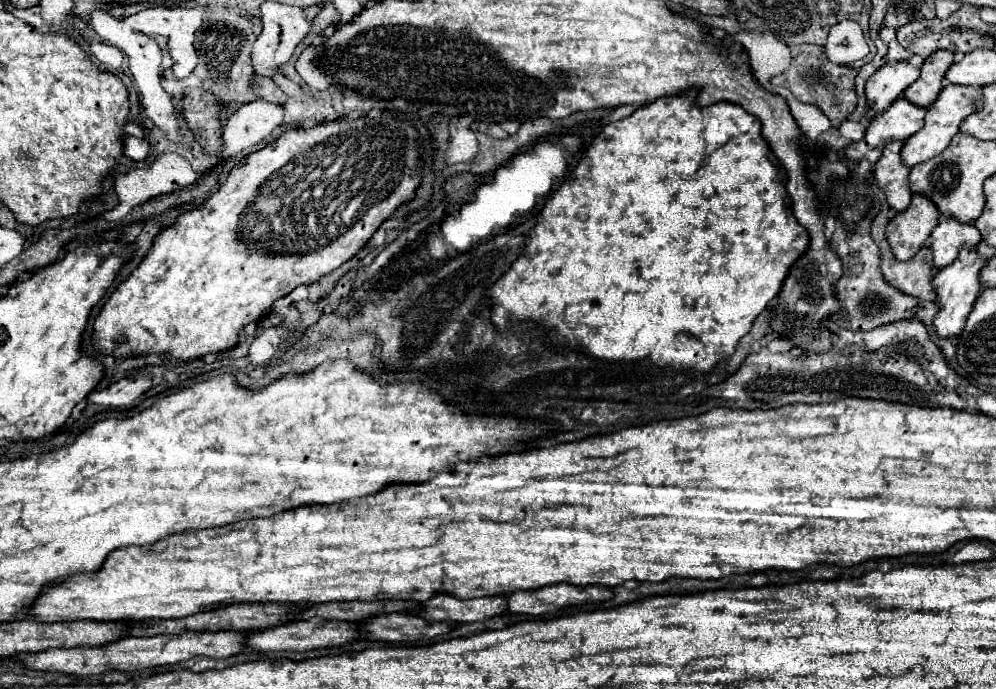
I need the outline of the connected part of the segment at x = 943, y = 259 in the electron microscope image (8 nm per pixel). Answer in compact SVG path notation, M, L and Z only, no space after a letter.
M940 215L940 221L930 237L930 247L934 251L934 267L942 269L950 265L962 245L978 245L980 233L974 223L962 223L958 219Z

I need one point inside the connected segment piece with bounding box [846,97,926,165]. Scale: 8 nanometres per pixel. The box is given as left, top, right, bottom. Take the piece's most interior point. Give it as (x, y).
(902, 119)

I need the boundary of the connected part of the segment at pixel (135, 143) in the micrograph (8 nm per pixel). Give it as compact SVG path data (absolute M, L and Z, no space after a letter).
M124 135L122 145L124 145L124 155L126 155L126 157L130 157L132 161L144 161L144 159L148 157L150 145L148 145L144 139Z

